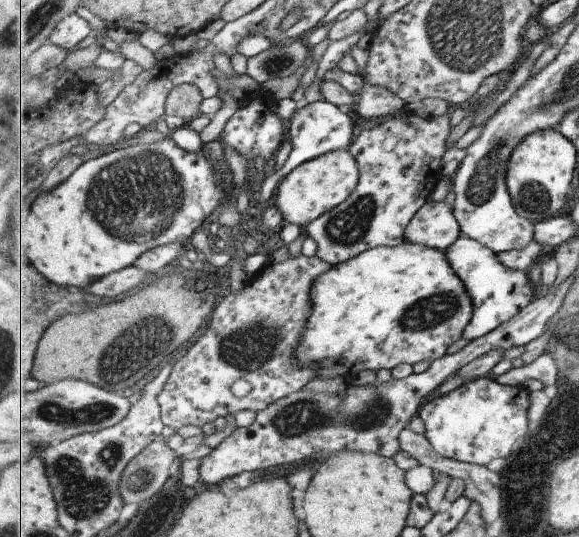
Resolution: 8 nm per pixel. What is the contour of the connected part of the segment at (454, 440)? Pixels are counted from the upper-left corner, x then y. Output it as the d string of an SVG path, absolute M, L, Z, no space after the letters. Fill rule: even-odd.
M478 378L458 386L447 394L432 397L424 402L419 410L419 417L425 423L426 437L441 457L485 466L496 457L506 458L512 455L512 449L518 443L518 439L528 433L528 394L526 389L520 387L511 388L490 378Z

